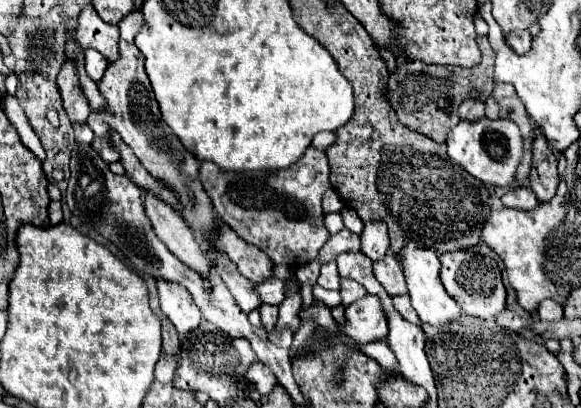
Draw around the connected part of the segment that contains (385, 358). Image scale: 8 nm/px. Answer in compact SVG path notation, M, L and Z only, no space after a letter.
M374 341L371 343L366 343L361 347L353 347L363 353L368 353L370 357L374 357L380 365L382 365L382 369L390 375L390 377L400 377L400 367L398 367L398 361L396 361L396 357L394 357L394 353L386 347L386 343L382 343L382 341Z

